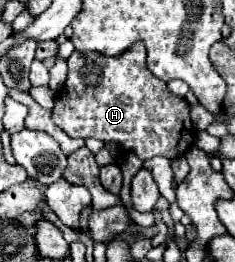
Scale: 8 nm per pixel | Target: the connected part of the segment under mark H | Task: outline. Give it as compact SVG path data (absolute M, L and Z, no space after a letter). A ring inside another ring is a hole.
M134 45L120 57L100 57L100 53L78 53L74 51L68 59L68 79L64 89L56 95L52 109L52 121L68 135L88 139L94 137L104 143L116 143L124 153L134 153L140 161L156 155L174 159L184 155L196 139L196 129L190 121L190 105L186 99L168 91L166 83L152 77L146 67L144 45Z

